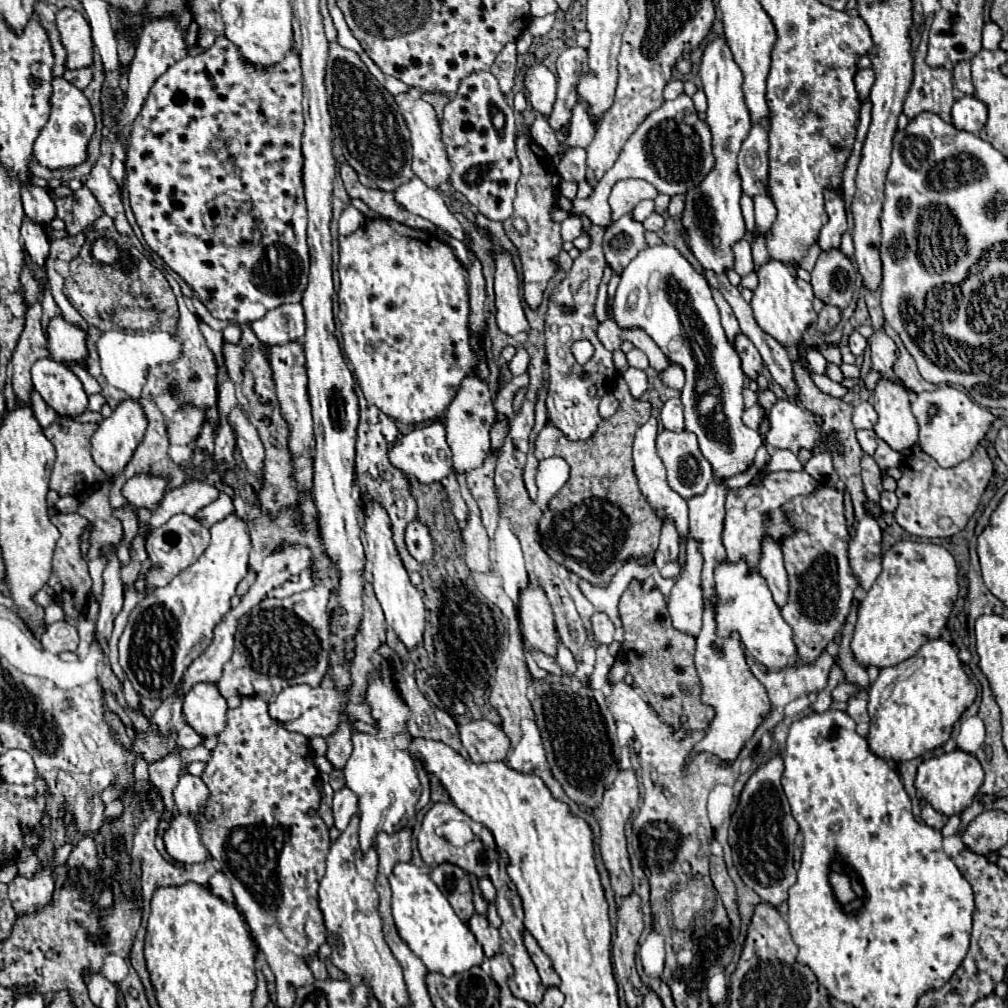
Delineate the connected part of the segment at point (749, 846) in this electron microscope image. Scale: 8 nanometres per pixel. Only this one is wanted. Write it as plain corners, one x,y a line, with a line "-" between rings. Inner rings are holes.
774,755
770,761
762,763
746,781
740,793
740,803
730,817
730,845
738,875
742,877
744,885
754,889
762,901
774,907
788,899
788,889
796,879
792,851
798,823
790,813
790,805
780,785
782,771
782,755

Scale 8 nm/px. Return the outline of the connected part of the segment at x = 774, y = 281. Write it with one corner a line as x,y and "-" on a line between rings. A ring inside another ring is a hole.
770,259
768,263
760,265
758,279
760,283
754,289
754,299
750,303
758,325
774,339
778,339
784,347
796,349
796,345
802,341
802,331
816,321
816,313
812,309
812,301
814,301
812,285
798,277
796,265
776,259

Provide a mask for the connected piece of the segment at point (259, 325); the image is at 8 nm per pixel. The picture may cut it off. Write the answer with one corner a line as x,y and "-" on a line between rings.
282,305
268,311
262,319
250,323
256,337
268,345
280,345
288,341
298,341
304,337
304,311
302,305

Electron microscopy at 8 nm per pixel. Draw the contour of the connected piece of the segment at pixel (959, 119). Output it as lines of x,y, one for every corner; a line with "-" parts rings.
960,97
952,107
952,125
960,131
978,133
986,125
986,105
976,97

